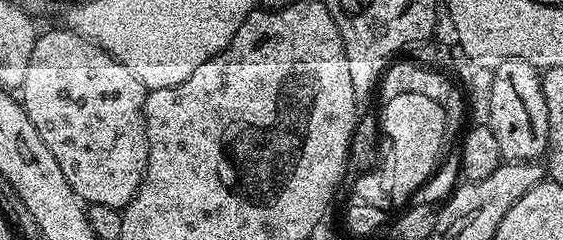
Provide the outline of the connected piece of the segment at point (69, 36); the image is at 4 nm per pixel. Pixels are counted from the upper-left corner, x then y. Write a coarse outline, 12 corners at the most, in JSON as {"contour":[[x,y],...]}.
{"contour":[[74,31],[41,32],[22,104],[66,183],[123,210],[146,90]]}

